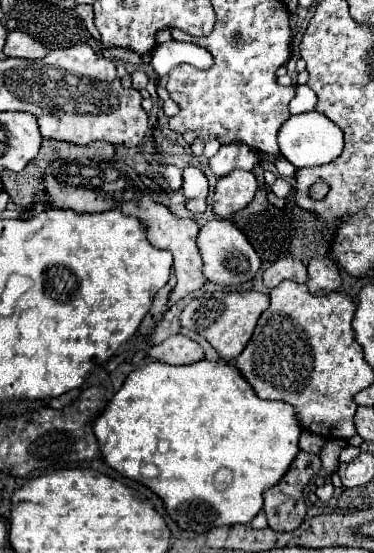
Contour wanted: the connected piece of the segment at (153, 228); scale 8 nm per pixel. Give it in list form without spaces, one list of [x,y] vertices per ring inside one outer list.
[[[54,159],[52,165],[44,169],[44,191],[50,197],[52,207],[72,209],[76,213],[102,213],[110,209],[120,209],[124,215],[138,217],[148,227],[148,239],[154,247],[166,249],[174,255],[174,275],[176,287],[170,295],[172,307],[178,299],[190,295],[192,291],[204,287],[208,281],[202,275],[202,257],[198,253],[196,237],[198,223],[194,219],[180,219],[162,203],[152,199],[150,187],[144,179],[124,161],[98,161],[98,159]]]

